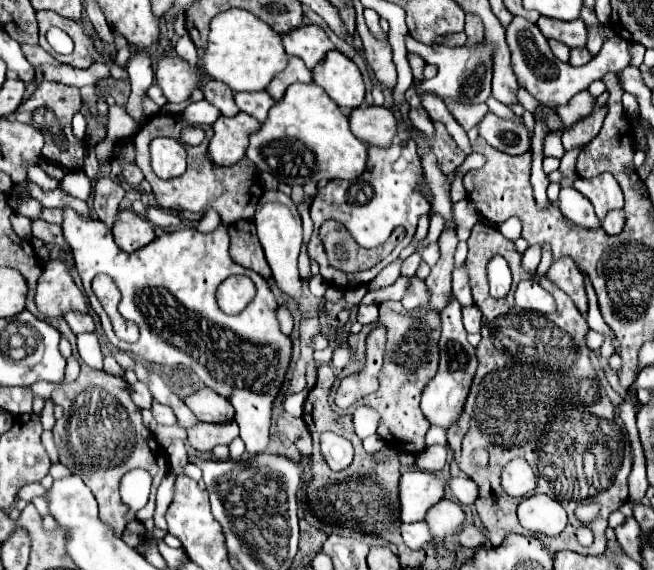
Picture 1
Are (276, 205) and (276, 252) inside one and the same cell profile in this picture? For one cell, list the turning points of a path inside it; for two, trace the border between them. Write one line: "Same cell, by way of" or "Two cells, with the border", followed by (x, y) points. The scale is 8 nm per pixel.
Same cell, by way of (285, 243)

